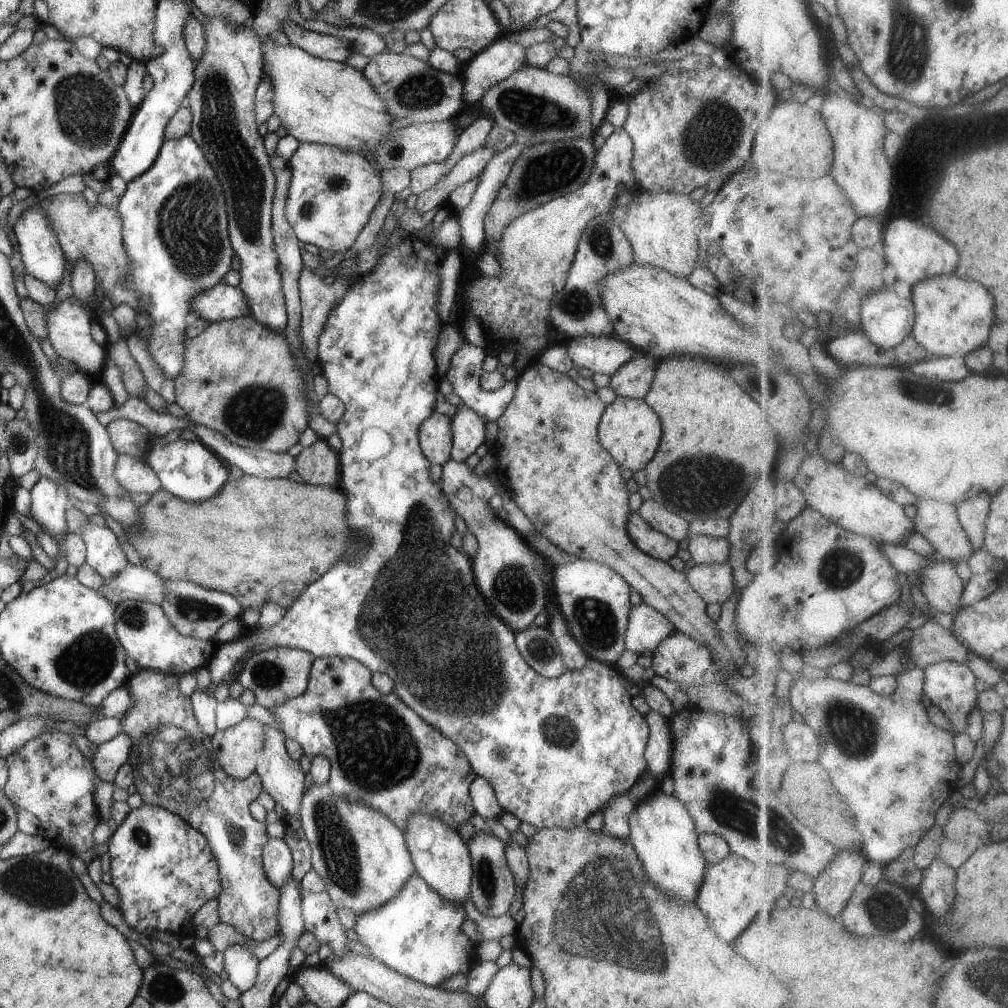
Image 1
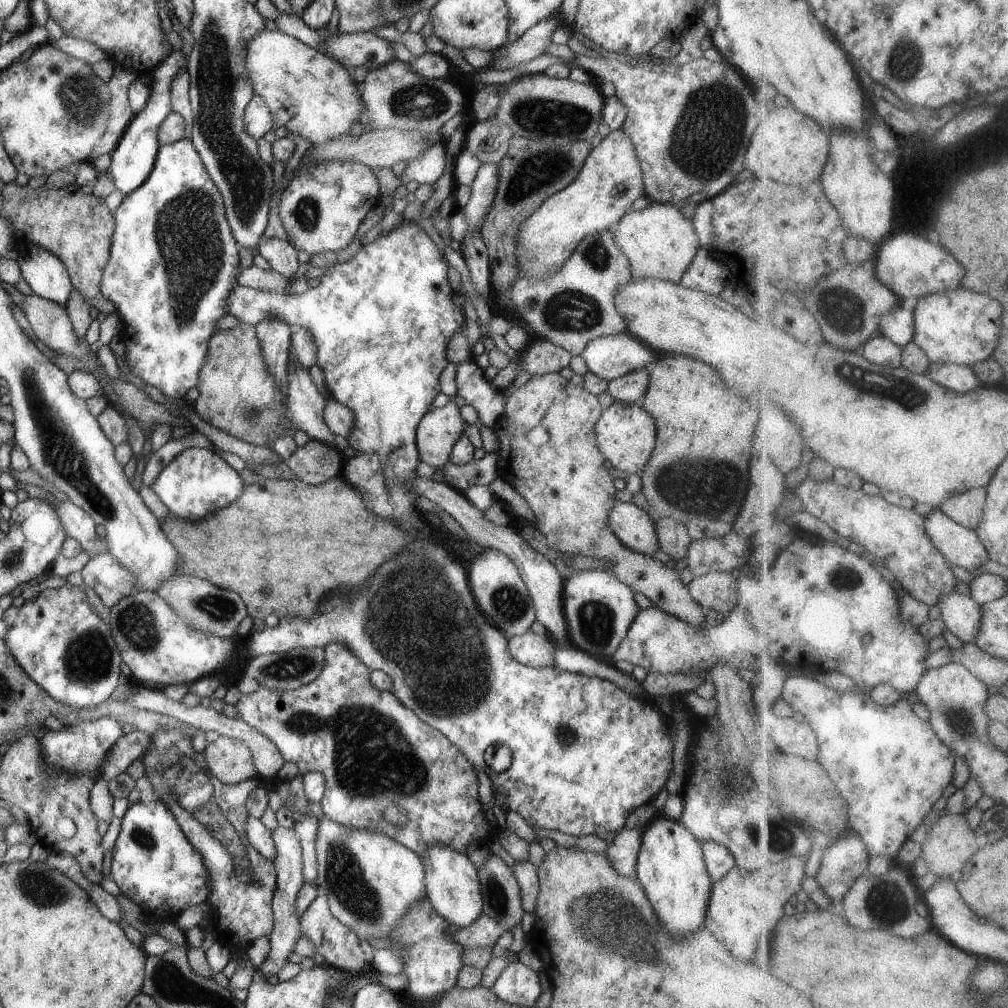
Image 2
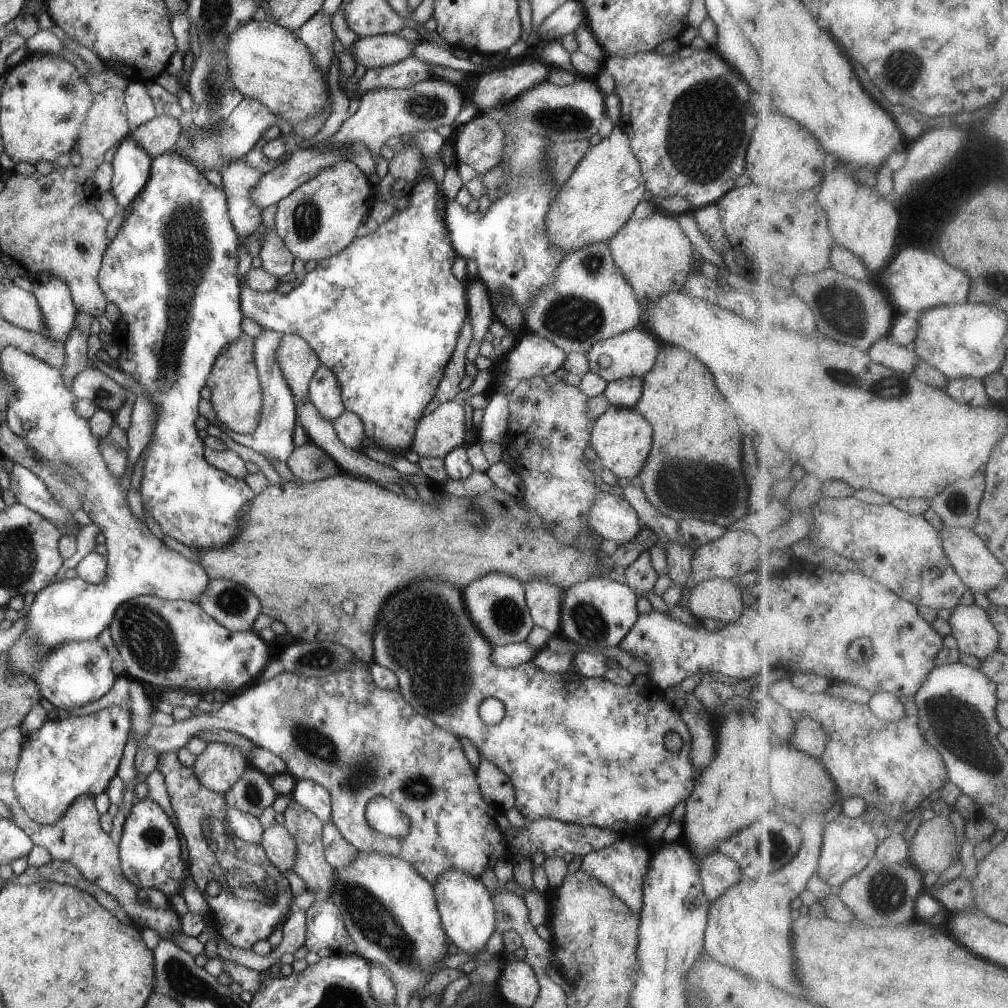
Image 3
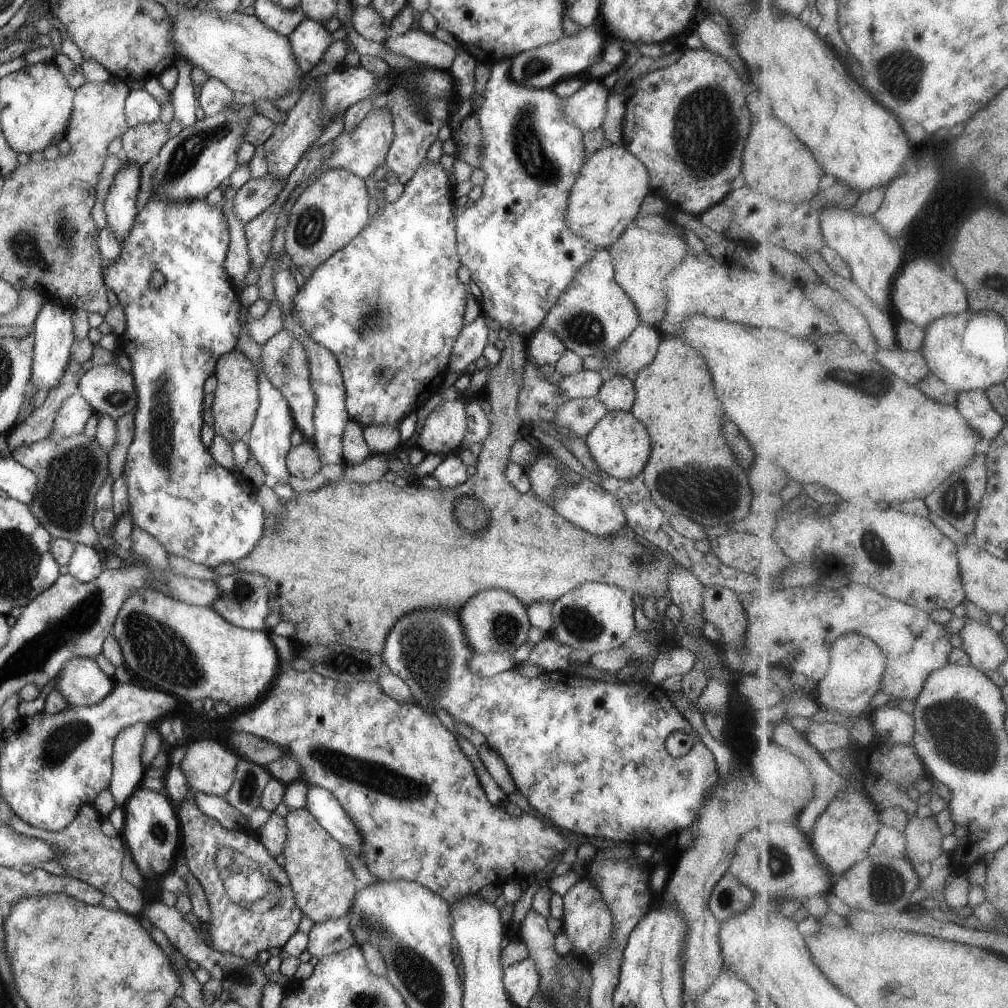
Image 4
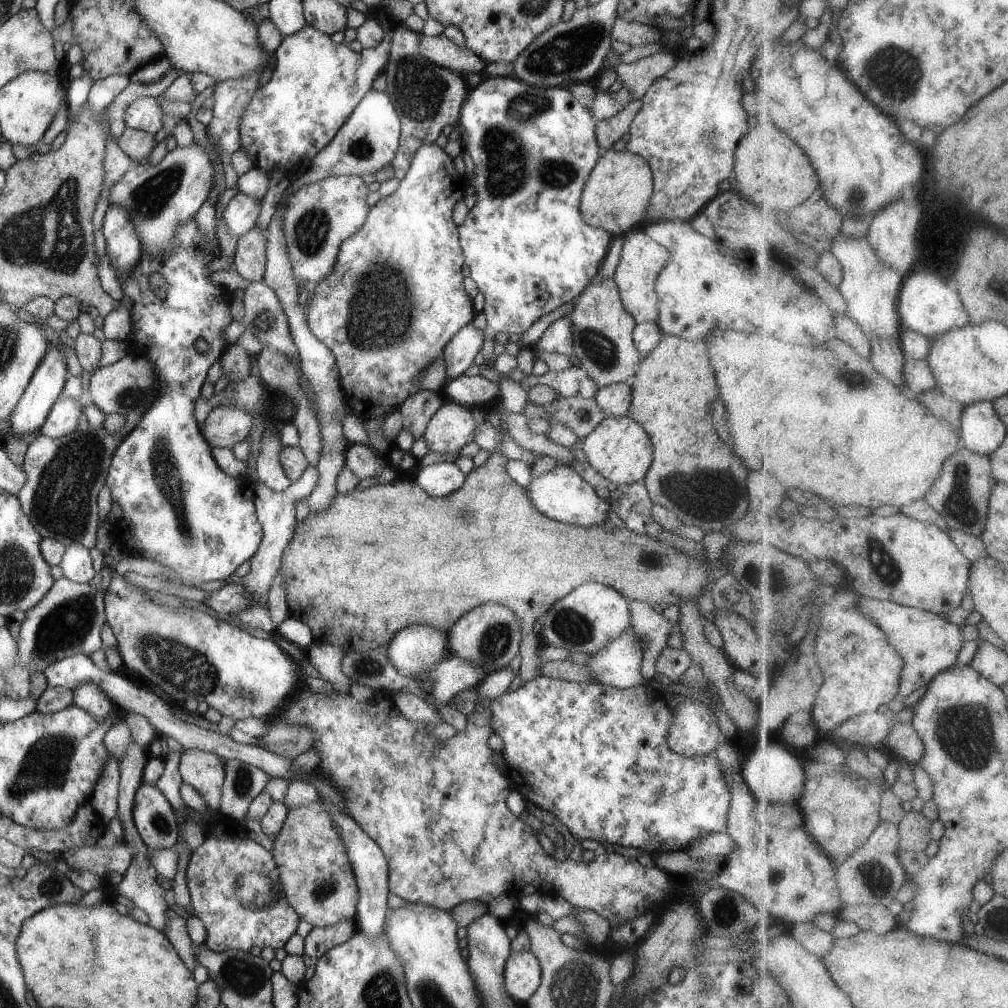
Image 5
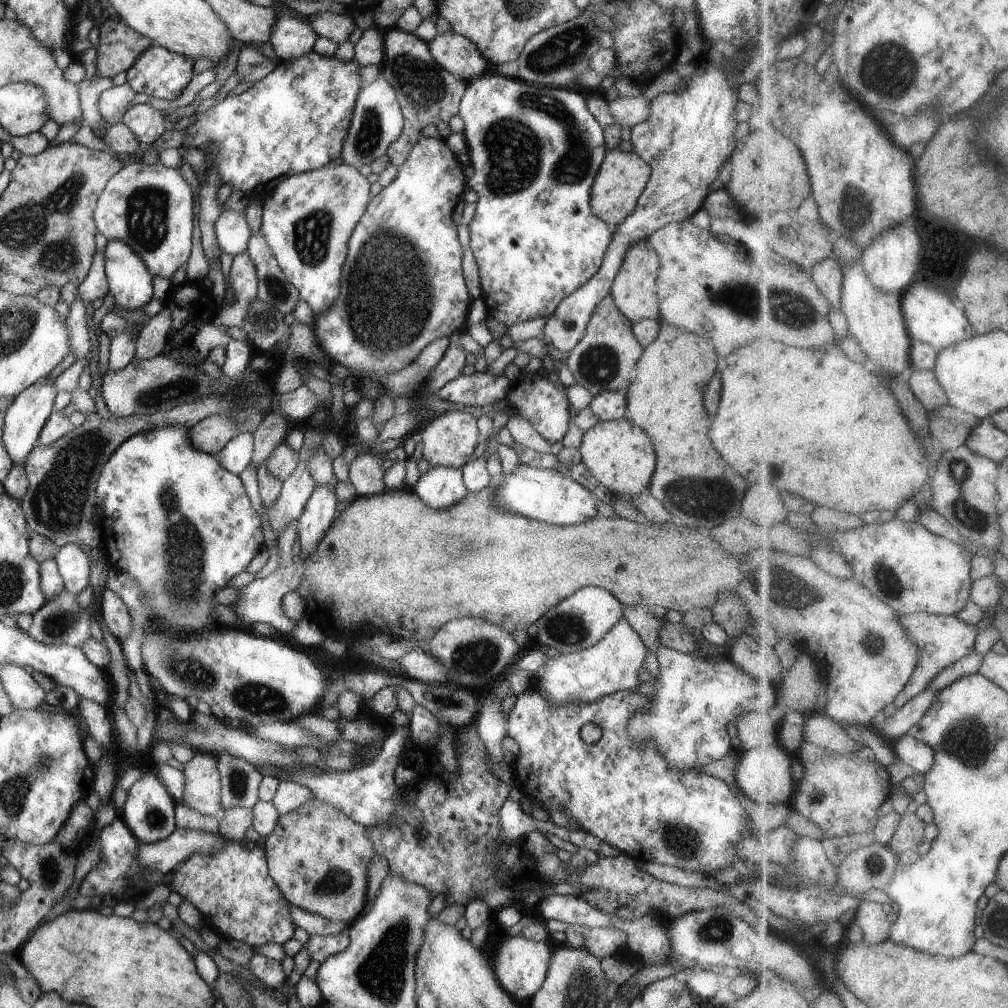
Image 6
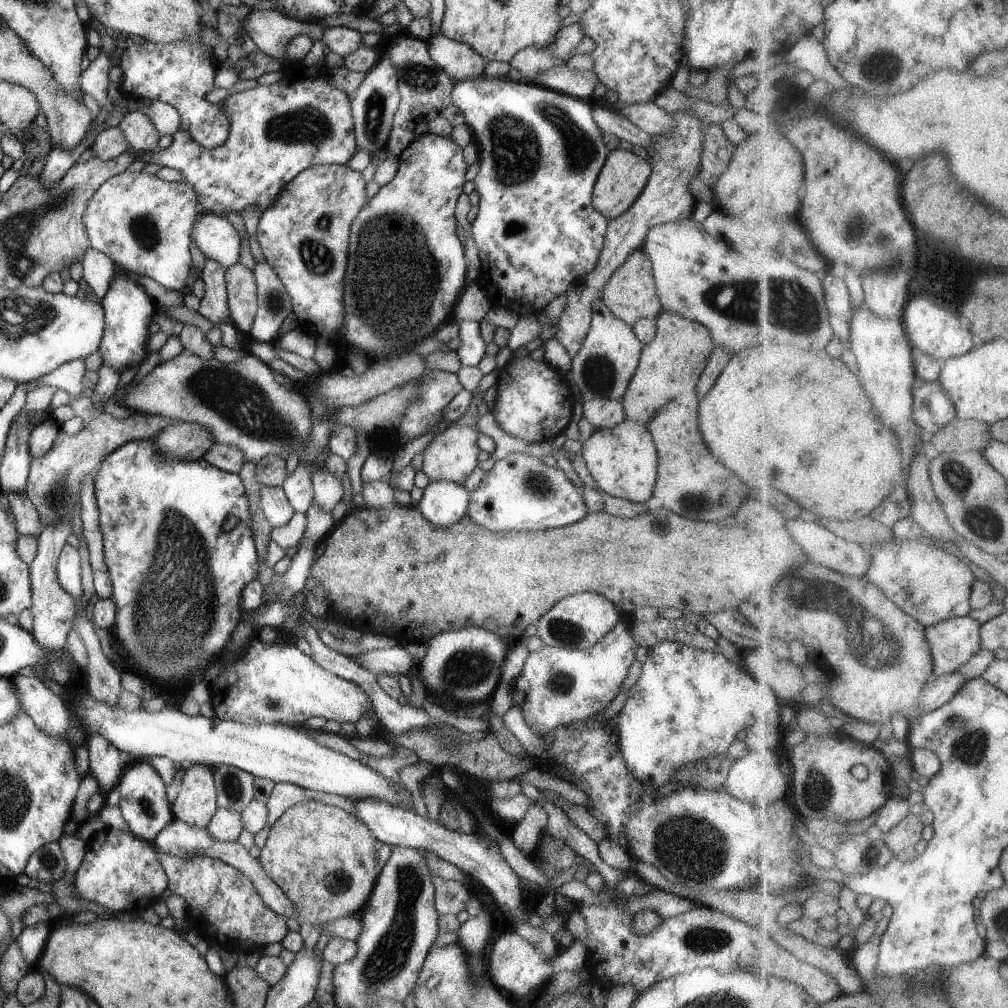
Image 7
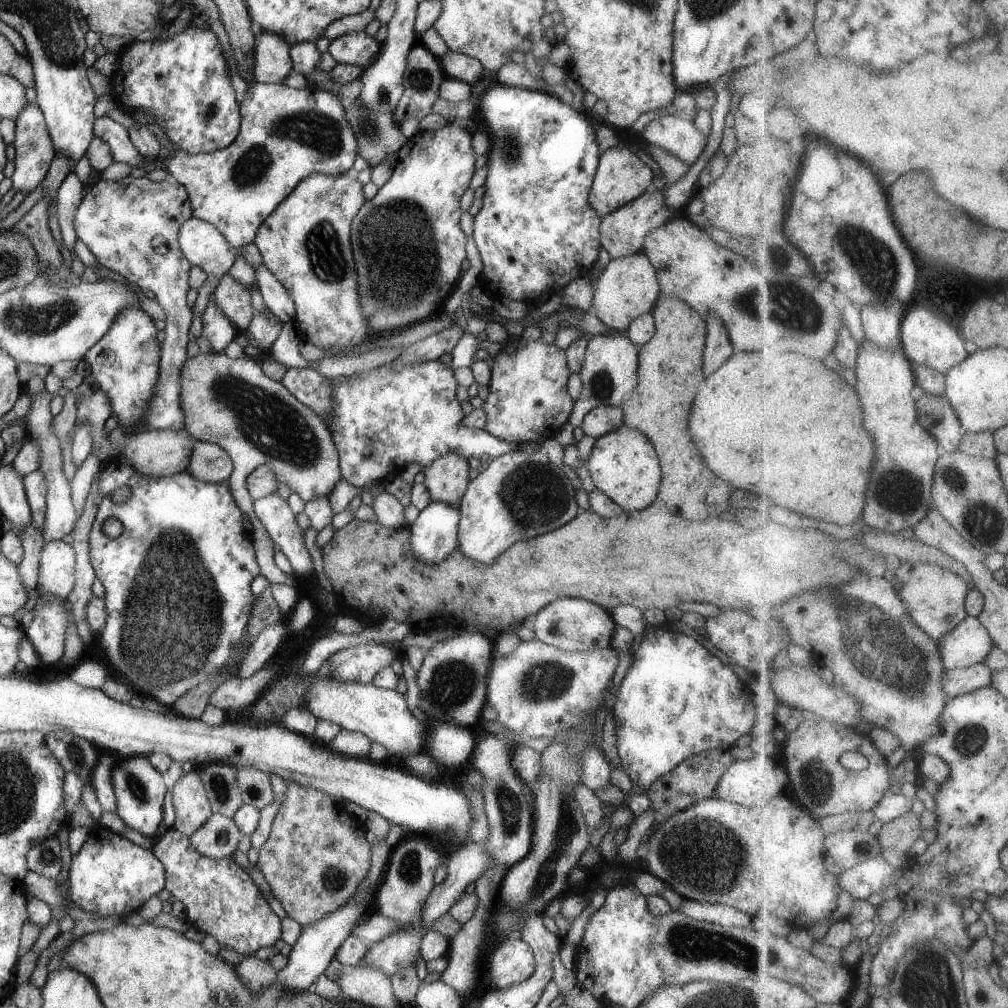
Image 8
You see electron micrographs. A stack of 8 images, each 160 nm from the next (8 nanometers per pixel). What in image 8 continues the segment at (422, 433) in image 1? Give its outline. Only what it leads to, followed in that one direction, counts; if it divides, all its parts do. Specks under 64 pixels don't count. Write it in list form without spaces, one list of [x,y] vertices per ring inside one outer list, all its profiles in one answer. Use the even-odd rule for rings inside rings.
[[[448,452],[423,468],[424,485],[432,501],[444,501],[459,508],[464,491],[471,481],[468,458],[459,452]]]

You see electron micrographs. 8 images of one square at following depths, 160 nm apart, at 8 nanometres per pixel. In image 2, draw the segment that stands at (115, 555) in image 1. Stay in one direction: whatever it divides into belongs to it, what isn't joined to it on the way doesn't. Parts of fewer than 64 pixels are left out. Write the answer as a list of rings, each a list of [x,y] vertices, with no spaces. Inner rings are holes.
[[[53,497],[49,499],[54,502],[67,536],[76,539],[90,558],[109,552],[105,539],[96,534],[96,521],[89,514],[68,500],[60,502]]]

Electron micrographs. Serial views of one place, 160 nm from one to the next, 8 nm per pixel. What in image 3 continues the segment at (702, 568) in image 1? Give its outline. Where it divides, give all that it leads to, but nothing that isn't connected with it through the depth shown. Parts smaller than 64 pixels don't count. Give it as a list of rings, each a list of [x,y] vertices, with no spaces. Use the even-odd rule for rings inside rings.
[[[731,576],[707,579],[692,588],[687,608],[697,622],[712,618],[732,624],[743,612],[741,590]]]

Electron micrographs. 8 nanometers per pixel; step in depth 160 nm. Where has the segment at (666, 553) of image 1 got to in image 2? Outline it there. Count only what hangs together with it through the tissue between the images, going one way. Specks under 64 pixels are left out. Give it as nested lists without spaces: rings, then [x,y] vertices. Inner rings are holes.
[[[616,501],[608,520],[612,532],[631,551],[651,557],[660,552],[651,516],[634,503]]]

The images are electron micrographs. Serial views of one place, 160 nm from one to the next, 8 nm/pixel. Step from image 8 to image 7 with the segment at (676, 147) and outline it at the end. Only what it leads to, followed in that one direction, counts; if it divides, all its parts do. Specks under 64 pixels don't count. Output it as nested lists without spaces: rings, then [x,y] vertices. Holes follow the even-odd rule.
[[[654,101],[624,105],[618,112],[649,135],[666,132],[673,125],[671,114],[656,106]]]

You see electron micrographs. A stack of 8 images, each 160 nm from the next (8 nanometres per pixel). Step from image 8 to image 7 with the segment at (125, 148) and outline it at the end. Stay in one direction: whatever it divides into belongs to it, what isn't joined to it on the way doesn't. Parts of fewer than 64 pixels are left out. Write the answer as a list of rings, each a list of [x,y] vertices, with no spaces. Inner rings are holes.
[[[294,77],[271,85],[228,95],[219,101],[221,111],[229,118],[228,138],[216,148],[207,149],[198,144],[188,129],[180,127],[174,134],[170,146],[157,151],[140,153],[137,160],[157,163],[179,170],[197,192],[200,206],[206,213],[223,217],[224,212],[242,212],[248,206],[263,210],[276,200],[282,188],[299,172],[314,165],[345,165],[358,150],[353,129],[351,111],[352,96],[331,85],[326,77]]]

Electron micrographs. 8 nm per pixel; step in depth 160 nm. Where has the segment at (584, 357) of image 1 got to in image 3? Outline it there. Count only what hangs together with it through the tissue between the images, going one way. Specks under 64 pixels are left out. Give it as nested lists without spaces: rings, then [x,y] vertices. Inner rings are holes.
[[[641,325],[633,330],[594,344],[586,356],[589,361],[589,371],[610,383],[623,377],[641,378],[653,368],[658,352],[659,345],[656,342],[656,336]]]

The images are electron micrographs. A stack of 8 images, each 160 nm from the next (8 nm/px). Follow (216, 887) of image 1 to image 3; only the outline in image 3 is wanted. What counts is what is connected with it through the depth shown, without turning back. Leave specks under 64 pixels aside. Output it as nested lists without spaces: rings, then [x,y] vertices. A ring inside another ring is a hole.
[[[135,800],[119,841],[120,867],[126,880],[136,884],[139,890],[154,888],[164,892],[169,903],[174,896],[181,895],[181,883],[187,877],[188,863],[182,858],[179,841],[170,816],[154,800]]]

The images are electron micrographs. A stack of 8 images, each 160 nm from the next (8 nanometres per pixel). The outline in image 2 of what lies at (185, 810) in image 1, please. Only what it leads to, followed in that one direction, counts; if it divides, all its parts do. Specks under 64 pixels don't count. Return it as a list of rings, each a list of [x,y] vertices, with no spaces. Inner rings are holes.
[[[160,729],[150,736],[153,736],[151,743],[144,756],[140,758],[145,766],[145,776],[157,791],[159,800],[175,816],[187,839],[202,855],[211,876],[211,891],[207,899],[210,900],[213,923],[220,942],[246,950],[253,940],[260,936],[268,936],[272,932],[272,899],[277,885],[274,863],[262,856],[249,843],[245,832],[249,818],[245,804],[250,793],[258,788],[258,779],[248,779],[235,785],[216,782],[215,776],[208,770],[204,751],[197,751],[189,736],[174,729]]]

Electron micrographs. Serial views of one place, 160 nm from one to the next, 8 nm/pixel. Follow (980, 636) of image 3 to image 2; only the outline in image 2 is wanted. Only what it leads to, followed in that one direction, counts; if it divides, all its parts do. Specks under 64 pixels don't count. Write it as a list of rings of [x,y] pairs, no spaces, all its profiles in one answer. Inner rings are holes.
[[[952,591],[949,595],[940,599],[938,606],[941,609],[946,628],[964,643],[974,643],[984,618],[983,605],[972,594],[967,596],[962,592]]]

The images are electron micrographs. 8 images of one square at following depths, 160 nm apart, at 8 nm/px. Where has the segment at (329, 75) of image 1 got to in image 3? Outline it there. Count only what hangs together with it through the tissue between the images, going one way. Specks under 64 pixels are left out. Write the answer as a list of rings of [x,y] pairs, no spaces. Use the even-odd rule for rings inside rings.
[[[248,20],[230,34],[226,44],[226,68],[233,86],[244,97],[268,106],[279,118],[291,125],[318,112],[331,112],[331,94],[327,75],[314,64],[312,54],[295,32],[272,20]]]

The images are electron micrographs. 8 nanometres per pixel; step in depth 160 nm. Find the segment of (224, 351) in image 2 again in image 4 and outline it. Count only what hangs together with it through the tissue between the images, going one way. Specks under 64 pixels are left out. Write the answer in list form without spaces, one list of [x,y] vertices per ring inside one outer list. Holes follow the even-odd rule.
[[[232,350],[218,358],[214,376],[218,381],[214,392],[214,403],[212,404],[212,416],[214,417],[215,434],[226,438],[230,444],[242,440],[253,426],[257,409],[259,408],[259,387],[254,364],[240,352]]]

